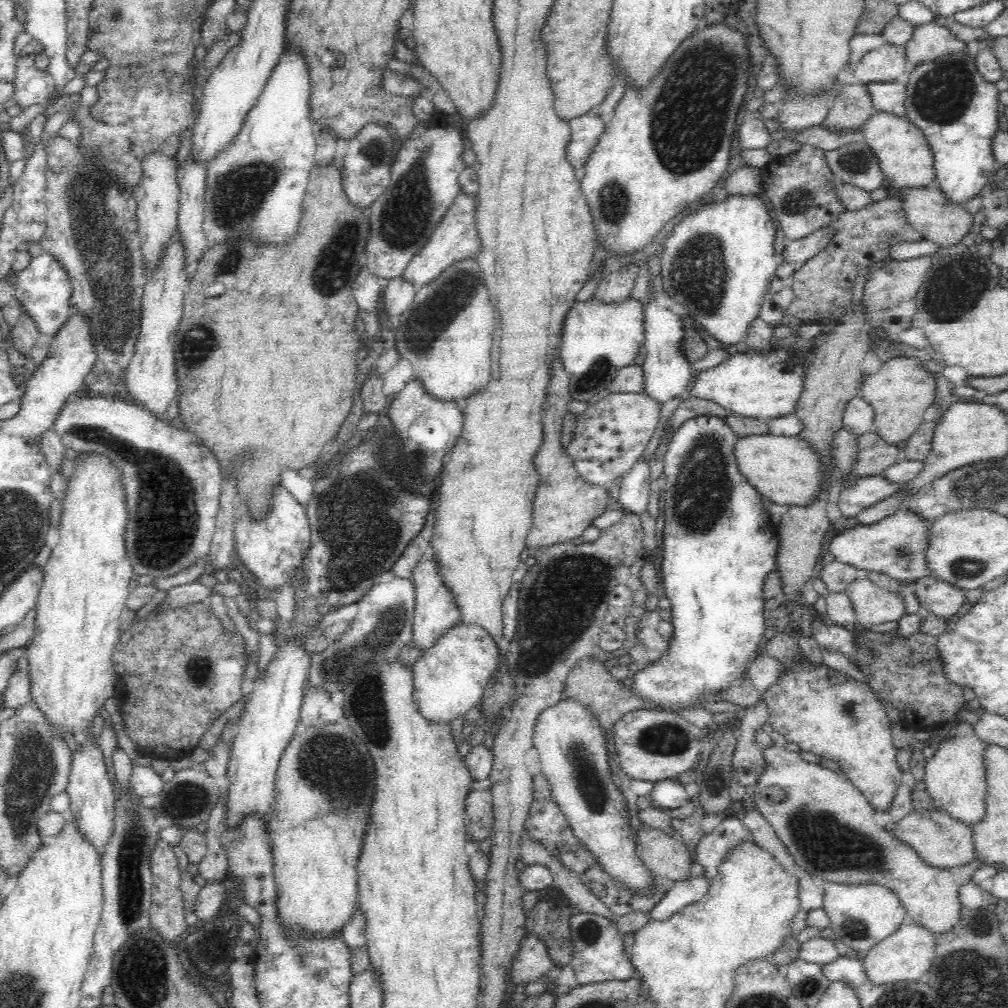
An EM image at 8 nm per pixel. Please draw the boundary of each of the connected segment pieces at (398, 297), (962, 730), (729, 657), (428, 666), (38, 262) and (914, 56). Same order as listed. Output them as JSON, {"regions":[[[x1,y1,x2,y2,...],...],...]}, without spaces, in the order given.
{"regions":[[[401,276,395,277,392,283,383,289,381,312,386,320,395,322,414,302,416,291,417,289,409,282,405,282]],[[960,721,955,739,942,743,925,766,924,783,934,810,944,811,958,822,973,827,982,822,987,805,987,776,983,752,987,747,968,721]],[[699,415,697,417,692,417,686,420,682,425,675,431,673,434,669,445,667,446,667,452,665,453,664,458,664,469,663,473,666,475,666,483,663,488,664,492,664,530,662,534,662,568,659,568,659,572,661,572,662,579,664,579,664,596,666,599,670,600,670,610,671,610,671,620,672,623,672,634,669,636,667,640,667,649,658,660,649,660,648,664,644,666,644,668,632,667,631,673,632,677,632,685,631,691,640,699,645,700,645,702,651,702,651,708,663,710,664,712,675,712,679,714,682,710,692,710,693,708,706,707,700,706,700,698,703,698,707,693,716,694,716,692,724,692,724,690,728,690,732,686,732,682,734,680,741,679,747,674,747,663,756,655,758,644,760,644,760,638,762,638,765,626,764,620,767,616,764,608,764,595,762,595,762,588,764,586,764,578,766,578,767,572,774,571,776,567,776,552,778,552,778,538,776,538,776,527,772,527,770,523,770,517,764,513,765,506,768,505,768,501,765,500,757,493,755,488,752,488,752,485,748,484,743,476,738,472,735,458,733,457,733,446,736,442,738,436,731,431,731,428,728,428,727,422,724,422,722,417,712,416,712,415]],[[456,624,448,630,427,654,414,664,412,700,418,714,432,724,452,724,472,710,481,697,498,662,497,646,483,628,475,624]],[[41,252,30,259,28,266,14,274,13,286,15,298,20,303,20,310,28,319,34,321,34,325,42,336,56,336,60,328,69,320,69,285,65,270,59,262,49,253]],[[931,21,913,30,912,38,905,43,903,50,910,68,916,69,942,56,960,53,965,48,966,44,948,29]]]}

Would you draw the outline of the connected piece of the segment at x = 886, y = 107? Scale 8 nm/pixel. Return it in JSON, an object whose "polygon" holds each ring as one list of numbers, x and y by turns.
{"polygon":[[874,82,866,83,866,92,872,99,872,107,878,112,888,112,898,117,905,117,906,115,906,89,897,82]]}

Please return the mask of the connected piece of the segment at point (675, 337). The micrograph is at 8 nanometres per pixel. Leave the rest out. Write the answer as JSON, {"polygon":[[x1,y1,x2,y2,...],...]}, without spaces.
{"polygon":[[654,300,645,308,644,336,647,357,642,364,644,386,643,393,655,400,660,406,672,398,682,396,688,390,692,378,690,376,690,362,683,357,682,321,683,318,673,314,670,310,658,307]]}

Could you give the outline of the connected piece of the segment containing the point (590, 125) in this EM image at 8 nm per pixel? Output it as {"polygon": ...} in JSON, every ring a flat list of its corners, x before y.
{"polygon":[[597,110,585,113,579,118,569,121,571,139,567,146,566,158,574,171,586,164,592,151,605,129,604,119,599,117]]}

